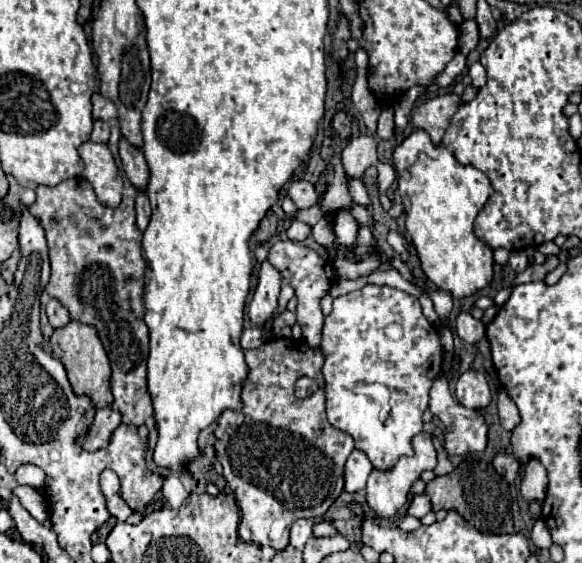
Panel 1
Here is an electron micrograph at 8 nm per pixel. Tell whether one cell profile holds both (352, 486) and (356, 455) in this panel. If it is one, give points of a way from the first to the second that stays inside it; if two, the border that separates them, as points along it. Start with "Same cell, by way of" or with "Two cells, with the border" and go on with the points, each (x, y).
Same cell, by way of (362, 462)

